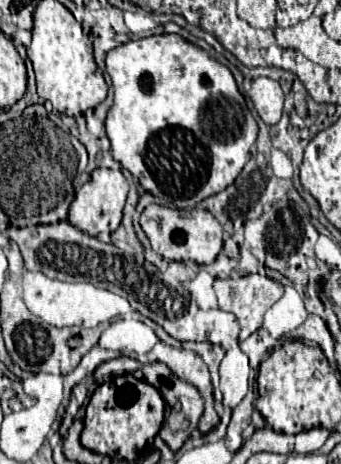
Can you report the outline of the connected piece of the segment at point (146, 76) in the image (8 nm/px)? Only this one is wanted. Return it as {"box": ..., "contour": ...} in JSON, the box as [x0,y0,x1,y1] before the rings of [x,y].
{"box":[105,34,257,208],"contour":[[[179,34],[129,40],[113,48],[105,64],[113,84],[113,106],[105,118],[111,154],[147,192],[173,208],[189,208],[233,184],[251,156],[249,152],[257,138],[257,122],[247,110],[245,98],[225,64]]]}

